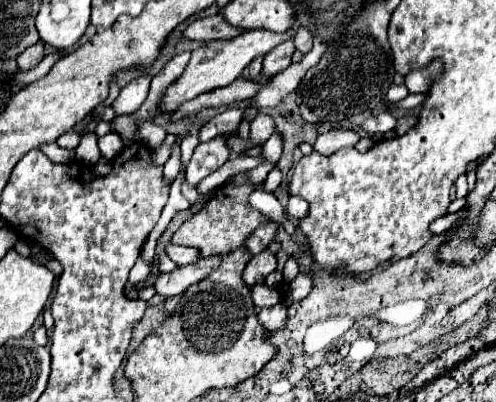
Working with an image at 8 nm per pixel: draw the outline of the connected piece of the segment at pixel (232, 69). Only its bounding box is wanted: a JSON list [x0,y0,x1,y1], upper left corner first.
[158,28,294,114]

